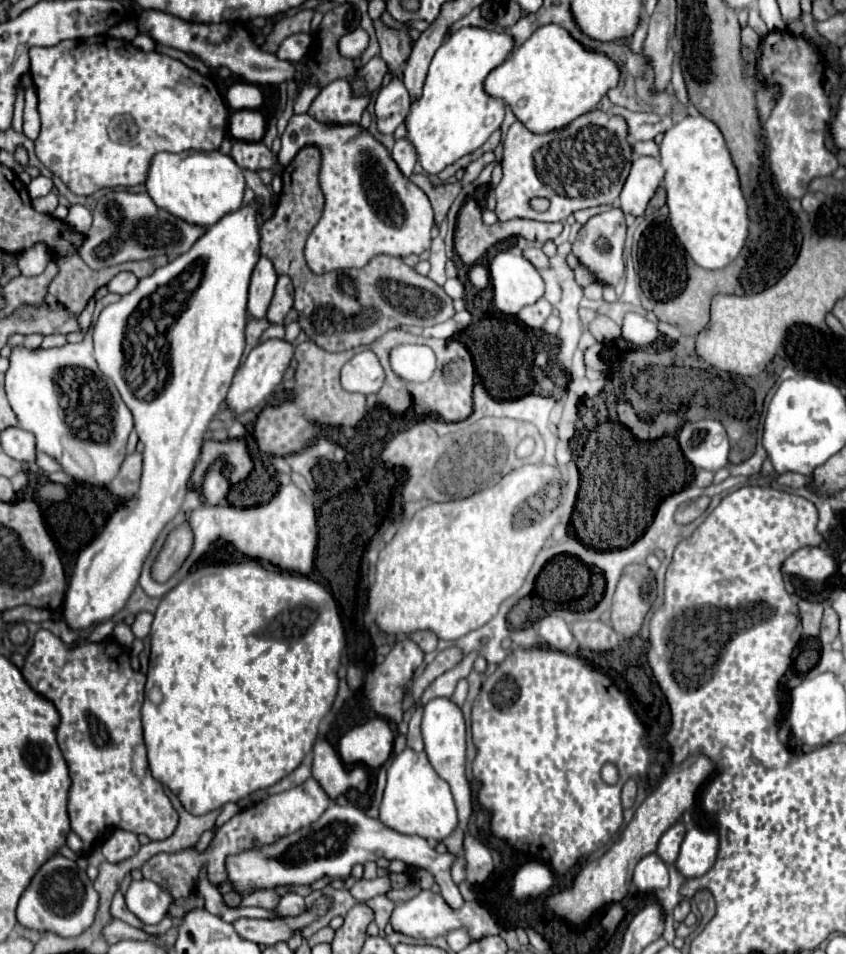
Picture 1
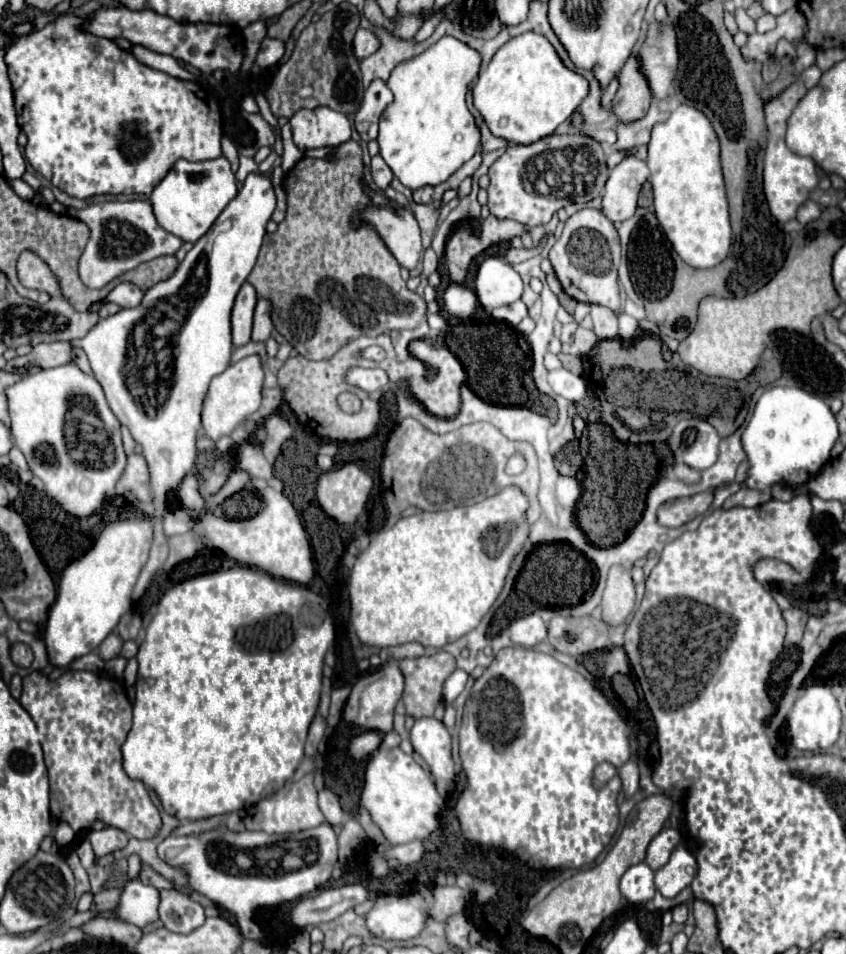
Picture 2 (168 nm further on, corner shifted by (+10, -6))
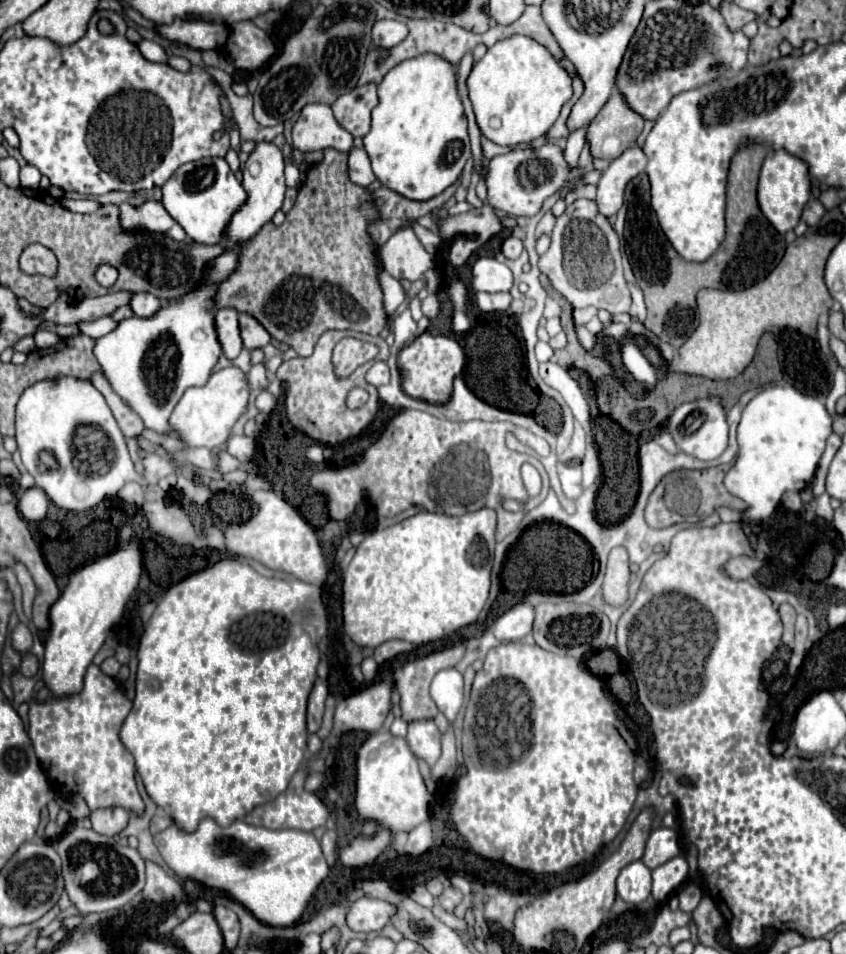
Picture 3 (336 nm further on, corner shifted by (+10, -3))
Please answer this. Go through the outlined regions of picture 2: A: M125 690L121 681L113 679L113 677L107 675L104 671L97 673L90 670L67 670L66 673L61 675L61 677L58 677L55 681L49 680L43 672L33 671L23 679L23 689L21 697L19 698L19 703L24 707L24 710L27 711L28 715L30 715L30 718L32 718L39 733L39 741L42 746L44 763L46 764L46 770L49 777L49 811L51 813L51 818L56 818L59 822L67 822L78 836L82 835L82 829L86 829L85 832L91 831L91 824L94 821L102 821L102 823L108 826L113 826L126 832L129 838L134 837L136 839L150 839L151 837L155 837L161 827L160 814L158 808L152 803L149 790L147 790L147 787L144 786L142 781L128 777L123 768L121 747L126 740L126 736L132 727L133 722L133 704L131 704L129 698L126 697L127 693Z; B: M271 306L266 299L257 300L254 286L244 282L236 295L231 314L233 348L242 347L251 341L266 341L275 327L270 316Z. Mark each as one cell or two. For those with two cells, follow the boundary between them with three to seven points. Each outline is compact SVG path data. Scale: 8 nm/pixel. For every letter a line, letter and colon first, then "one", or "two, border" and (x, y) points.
A: one
B: two, border (257, 300), (252, 313), (252, 332)

